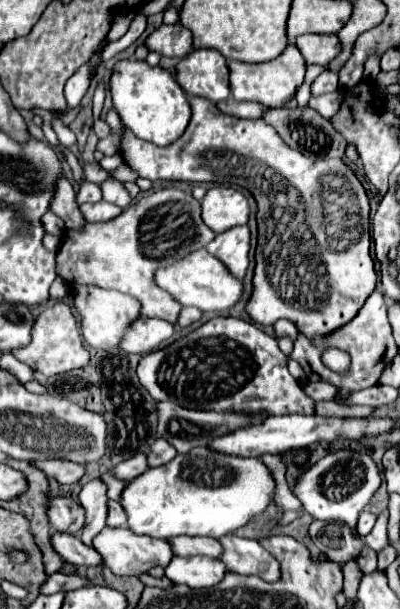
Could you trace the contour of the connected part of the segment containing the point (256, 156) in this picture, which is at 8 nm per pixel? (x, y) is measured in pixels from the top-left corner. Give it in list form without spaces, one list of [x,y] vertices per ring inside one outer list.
[[[188,97],[188,103],[192,109],[188,127],[166,147],[142,141],[124,127],[120,137],[124,163],[150,181],[230,181],[248,189],[258,203],[258,247],[248,315],[260,325],[290,319],[308,337],[342,327],[360,311],[378,281],[370,257],[370,199],[362,183],[342,159],[310,161],[290,149],[262,119],[230,117],[202,97]]]

